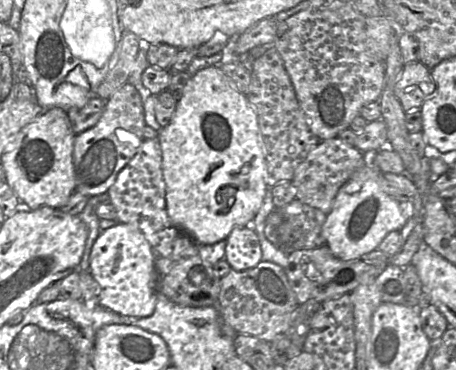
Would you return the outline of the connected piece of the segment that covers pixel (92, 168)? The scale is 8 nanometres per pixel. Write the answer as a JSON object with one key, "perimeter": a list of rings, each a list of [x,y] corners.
{"perimeter":[[[126,83],[106,100],[99,121],[93,127],[75,136],[73,148],[75,191],[87,197],[107,193],[118,173],[139,150],[144,140],[145,126],[141,94],[135,86]]]}

